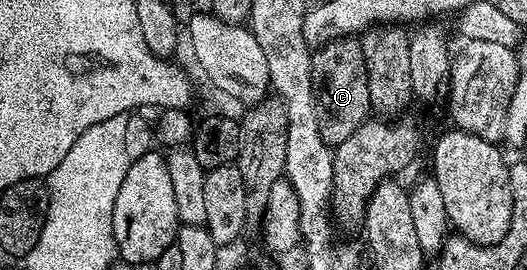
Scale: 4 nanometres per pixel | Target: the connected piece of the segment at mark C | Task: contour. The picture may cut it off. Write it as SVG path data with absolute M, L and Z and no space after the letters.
M340 37L321 46L312 57L312 87L316 95L316 119L320 123L320 135L336 146L344 143L356 127L371 116L368 95L368 71L364 63L362 46L354 37Z

